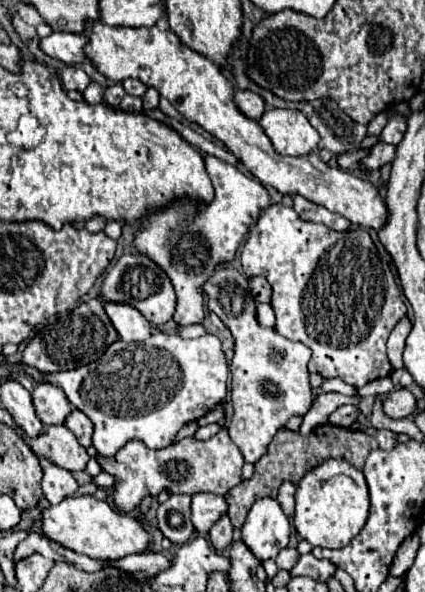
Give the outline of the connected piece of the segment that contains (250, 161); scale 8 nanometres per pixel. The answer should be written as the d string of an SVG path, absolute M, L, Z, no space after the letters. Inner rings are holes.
M89 22L87 32L89 44L85 54L95 64L95 68L113 82L123 82L127 78L137 78L145 86L155 88L163 98L167 98L189 122L199 124L211 136L221 140L229 152L237 156L245 168L259 178L265 186L273 186L277 192L301 194L303 198L325 206L331 212L345 216L351 224L363 226L367 230L379 232L387 220L389 210L379 190L365 178L343 172L329 166L317 158L315 152L305 156L281 156L273 150L271 140L263 128L243 116L233 102L233 86L223 76L219 66L207 60L203 54L187 48L173 30L161 32L157 26L151 28L125 28L107 26L103 22Z

